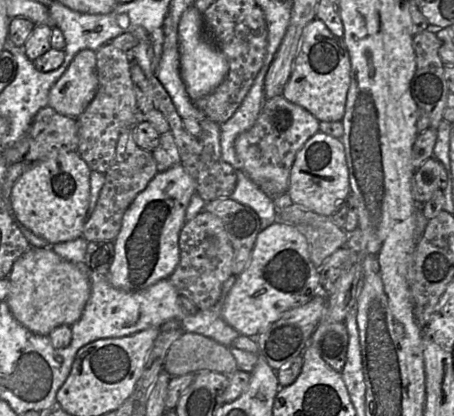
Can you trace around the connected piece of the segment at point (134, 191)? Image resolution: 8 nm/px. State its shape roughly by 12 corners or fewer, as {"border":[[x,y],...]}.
{"border":[[130,128],[95,209],[88,242],[114,242],[126,210],[158,173],[152,152]]}

